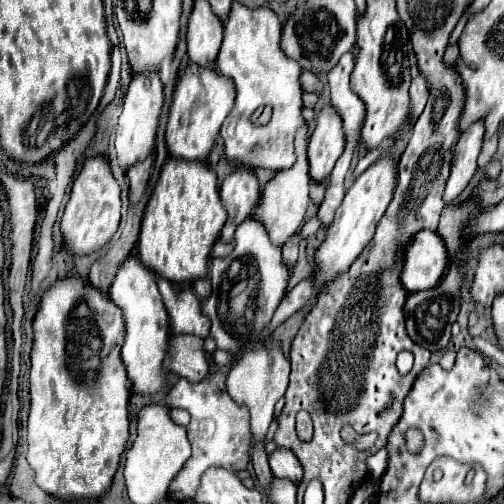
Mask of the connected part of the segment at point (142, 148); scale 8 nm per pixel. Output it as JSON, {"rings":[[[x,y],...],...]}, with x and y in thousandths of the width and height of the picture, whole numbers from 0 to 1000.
{"rings":[[[300,143],[300,147],[264,151],[256,179],[248,187],[248,198],[244,198],[244,222],[240,222],[236,246],[232,246],[236,254],[228,262],[228,298],[232,298],[232,313],[236,313],[236,325],[244,337],[288,317],[304,302],[319,210],[323,210],[323,171],[319,171],[315,147]]]}

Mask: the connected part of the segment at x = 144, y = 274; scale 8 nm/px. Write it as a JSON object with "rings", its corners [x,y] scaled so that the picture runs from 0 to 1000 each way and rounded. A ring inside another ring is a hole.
{"rings":[[[268,508],[252,512],[224,563],[216,591],[236,607],[248,635],[248,683],[240,694],[240,710],[252,726],[252,742],[260,750],[264,782],[308,782],[327,766],[335,738],[327,734],[327,702],[335,690],[335,627],[323,603],[323,591],[312,575],[312,548],[292,536]]]}

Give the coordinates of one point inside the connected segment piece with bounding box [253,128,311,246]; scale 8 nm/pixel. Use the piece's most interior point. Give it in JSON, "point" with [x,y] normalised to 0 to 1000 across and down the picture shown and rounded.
{"point":[563,397]}

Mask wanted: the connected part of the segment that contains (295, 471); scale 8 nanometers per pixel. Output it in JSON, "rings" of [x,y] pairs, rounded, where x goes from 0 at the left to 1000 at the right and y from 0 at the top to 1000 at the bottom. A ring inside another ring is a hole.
{"rings":[[[550,889],[534,905],[534,921],[546,948],[565,948],[565,952],[577,952],[581,960],[593,960],[601,948],[601,929],[593,925],[593,913],[585,909],[585,901],[577,901],[577,893]]]}

